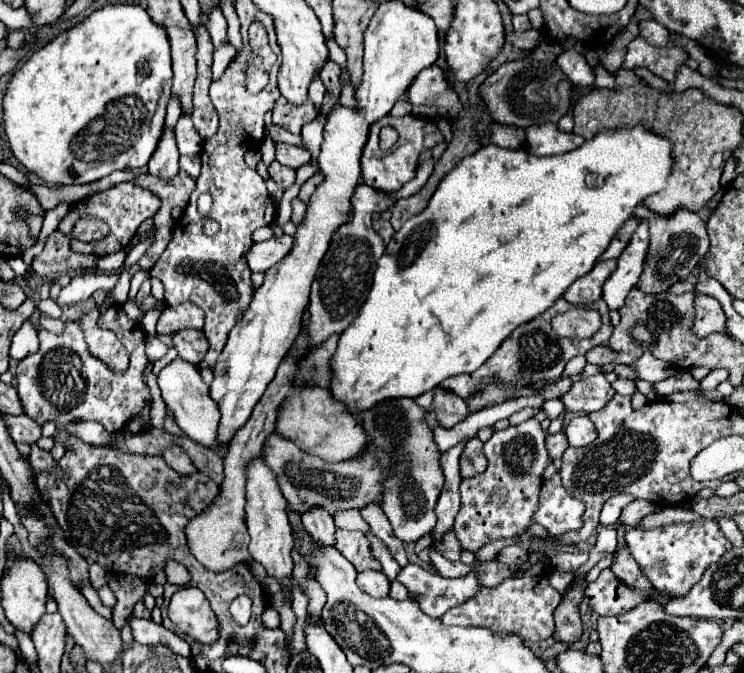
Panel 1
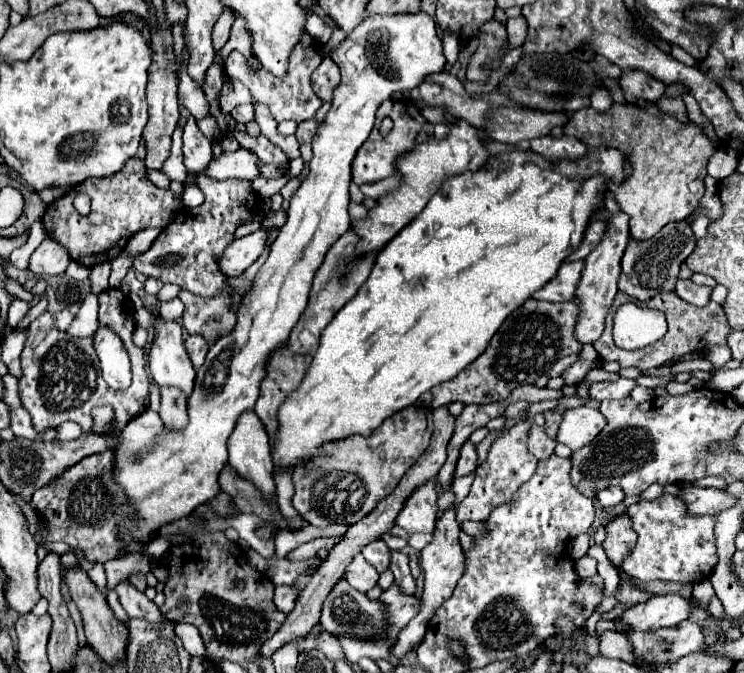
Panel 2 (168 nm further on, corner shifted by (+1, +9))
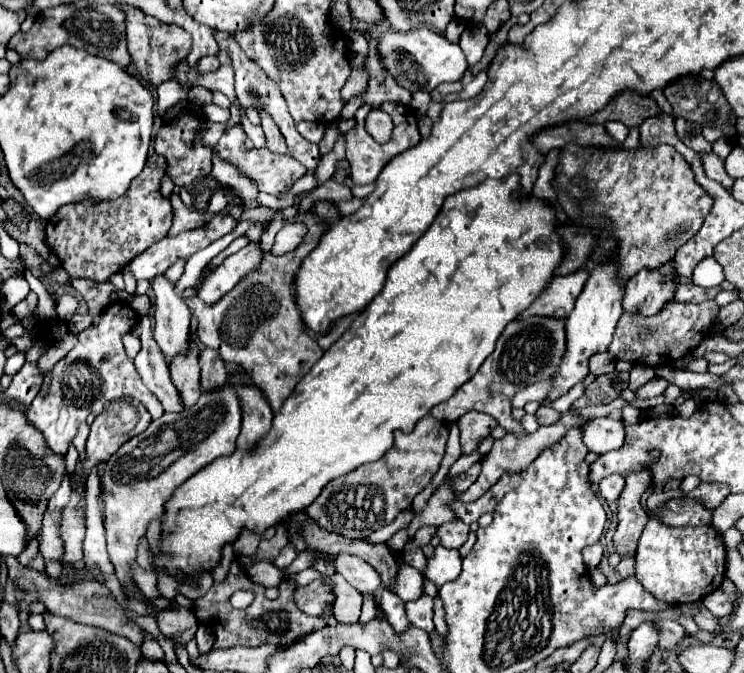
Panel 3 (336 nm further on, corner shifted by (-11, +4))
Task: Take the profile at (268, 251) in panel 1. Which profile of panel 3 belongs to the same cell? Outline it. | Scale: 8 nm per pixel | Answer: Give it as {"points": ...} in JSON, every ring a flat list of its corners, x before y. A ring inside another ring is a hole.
{"points":[[250,243,244,249,240,249,238,253,224,259,224,263,220,267,216,267,212,271,212,275,208,275,208,279,204,281,204,285,198,291,198,297,206,305,220,301,228,291,232,291,236,287,236,283,244,275,248,275,250,271,254,271,260,265,260,255,262,255,262,251,260,251,258,243]]}

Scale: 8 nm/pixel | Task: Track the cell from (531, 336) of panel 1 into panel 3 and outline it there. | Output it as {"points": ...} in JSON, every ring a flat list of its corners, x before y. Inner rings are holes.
{"points":[[528,317,522,321,512,321,502,331,500,339,496,341,496,349,492,355,482,363,480,371,468,383,464,383,452,399,436,405,430,415,434,419,444,419,446,423,456,421,460,415,468,411,482,411,486,415,492,415,506,431,514,435,524,435,526,431,518,421,510,417,512,405,510,399,516,391,548,379,548,375,554,375,558,371,560,357,566,349,566,337,564,337,564,319,552,319,552,317]]}

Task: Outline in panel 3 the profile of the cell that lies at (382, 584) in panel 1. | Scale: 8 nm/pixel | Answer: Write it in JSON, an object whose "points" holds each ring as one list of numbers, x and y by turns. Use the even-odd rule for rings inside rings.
{"points":[[336,555,336,571,340,571,340,575,364,595,374,595,378,587,382,587,380,575,374,567,356,555]]}

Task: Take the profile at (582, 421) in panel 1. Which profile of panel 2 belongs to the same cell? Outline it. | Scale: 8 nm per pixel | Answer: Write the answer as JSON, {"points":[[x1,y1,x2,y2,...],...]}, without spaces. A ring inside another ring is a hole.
{"points":[[586,404,580,408,570,408,562,412,562,424,556,440,570,446,572,450,578,450,580,446,588,444,604,426,606,418,600,414,600,410]]}

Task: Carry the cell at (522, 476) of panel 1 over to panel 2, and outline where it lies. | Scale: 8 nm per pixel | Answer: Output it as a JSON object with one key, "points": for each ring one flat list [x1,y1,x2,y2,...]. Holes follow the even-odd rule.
{"points":[[544,400,538,404,530,404,526,420,520,420,512,428,498,432,496,440,490,446,486,462,482,466,478,466,478,470,476,470,476,478,474,478,470,494,462,500,462,504,456,510,458,524,462,524,466,520,486,520,488,514,496,506,500,506,502,502,512,502,512,496,516,494,516,490,520,490,520,486,524,482,528,482,528,478,532,478,532,474,536,472,538,458,528,452,528,446,526,446,528,434,530,434,532,422,534,422,534,414,550,410,550,408,556,408,556,400]]}

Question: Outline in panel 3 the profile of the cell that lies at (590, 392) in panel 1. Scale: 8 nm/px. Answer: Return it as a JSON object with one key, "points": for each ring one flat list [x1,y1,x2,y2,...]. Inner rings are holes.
{"points":[[652,379,652,381,648,381,642,389,636,391,636,397,638,397,638,399,658,397,658,395,662,395,662,393,666,391,666,387,668,387,668,381,664,381,664,379]]}

